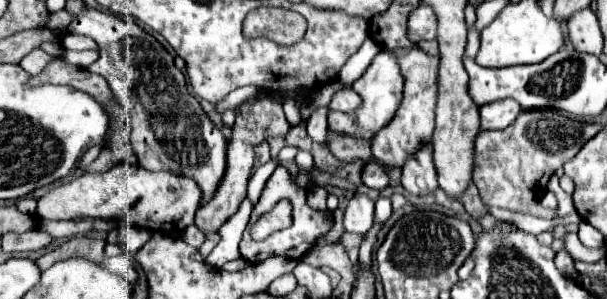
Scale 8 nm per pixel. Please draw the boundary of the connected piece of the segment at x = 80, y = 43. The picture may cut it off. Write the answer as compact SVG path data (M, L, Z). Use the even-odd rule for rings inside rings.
M68 33L62 39L62 45L64 45L64 49L70 49L70 51L84 51L84 49L94 49L94 39L84 37L84 35Z

